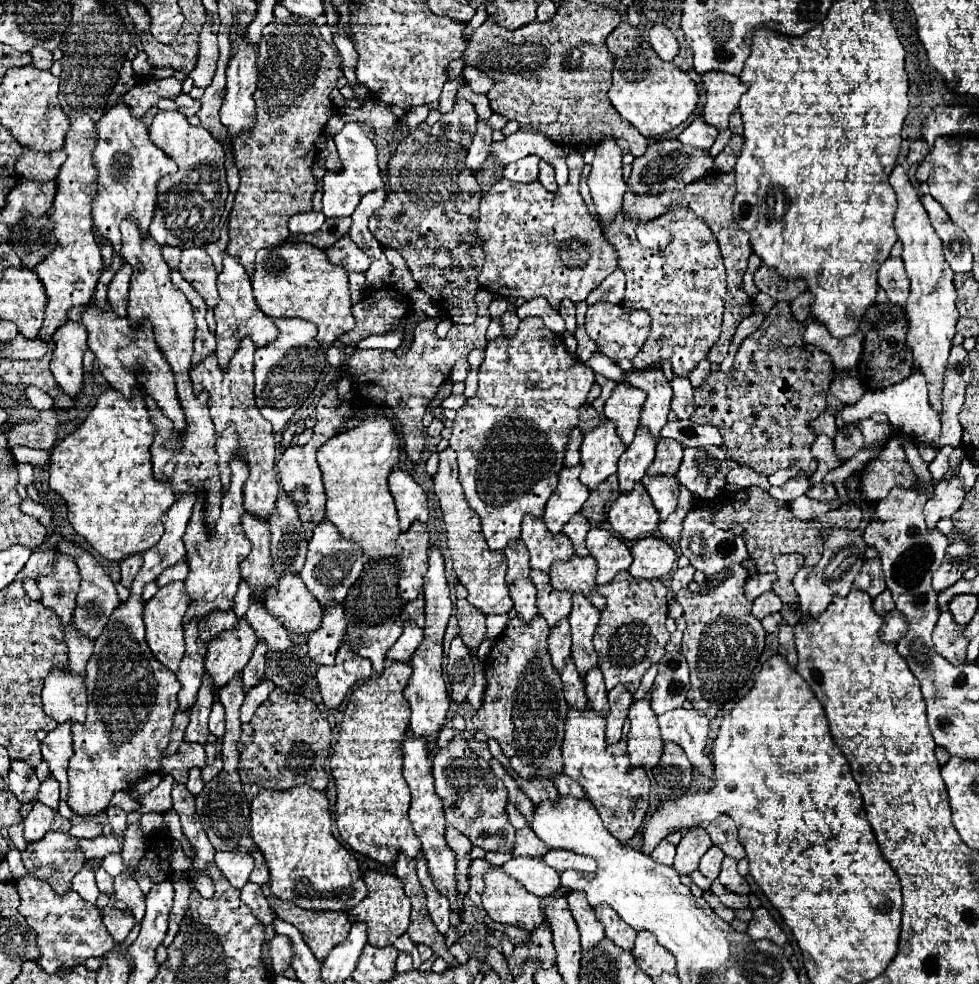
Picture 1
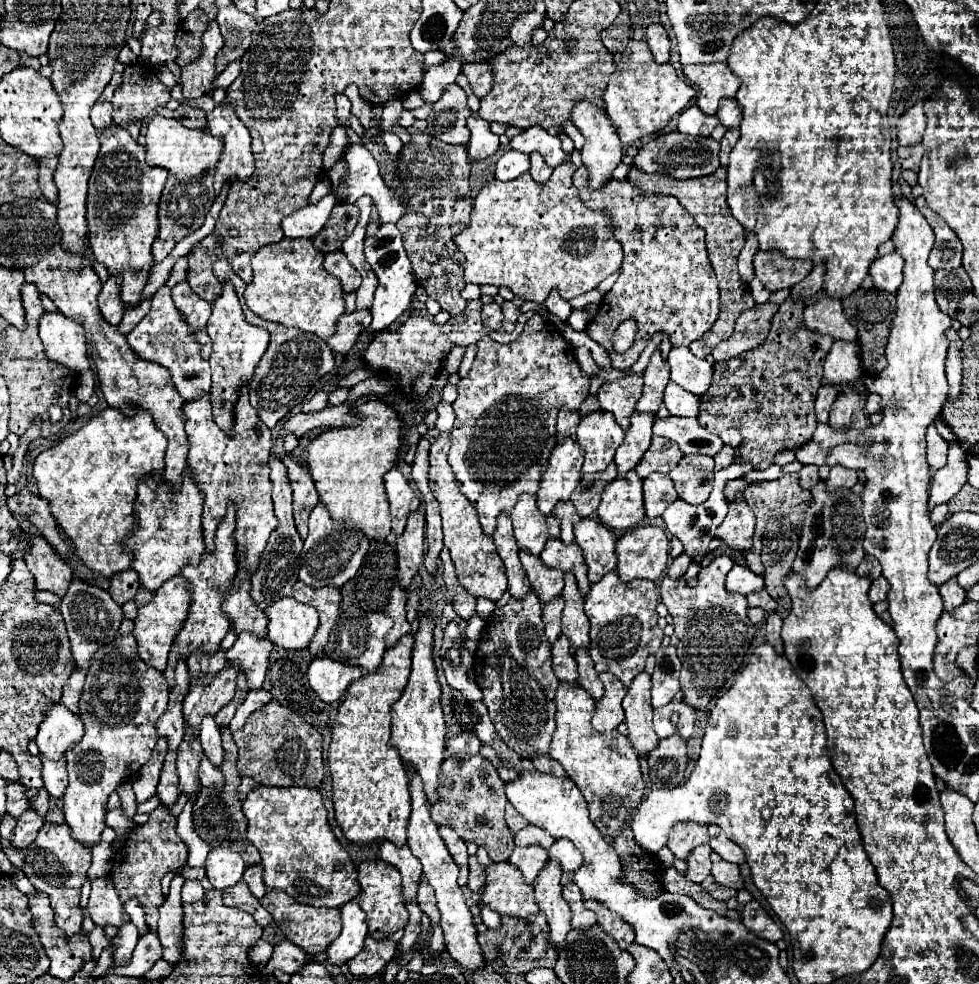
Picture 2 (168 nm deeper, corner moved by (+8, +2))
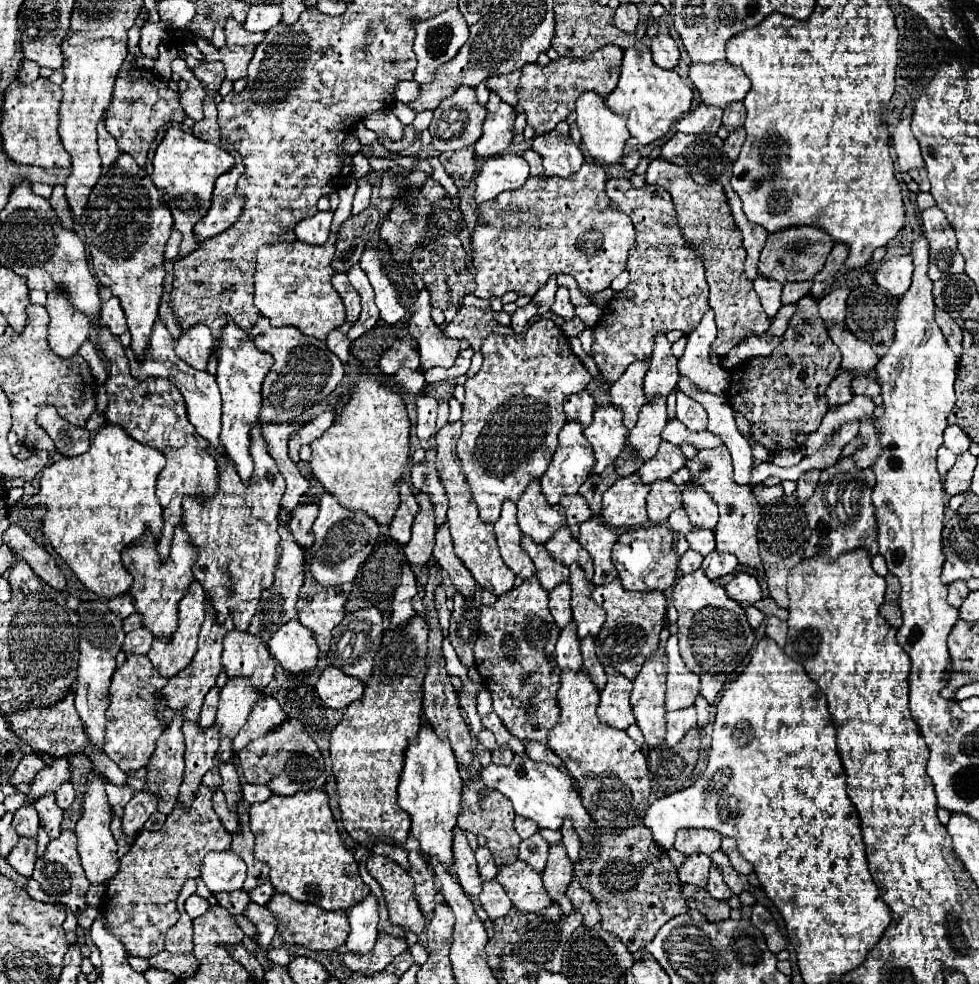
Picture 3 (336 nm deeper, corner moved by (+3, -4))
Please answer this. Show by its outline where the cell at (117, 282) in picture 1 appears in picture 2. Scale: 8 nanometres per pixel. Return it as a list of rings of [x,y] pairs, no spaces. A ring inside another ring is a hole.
[[[110,276],[98,296],[98,308],[104,316],[104,320],[114,326],[122,320],[122,314],[124,314],[124,304],[120,302],[118,292],[120,292],[120,280],[116,276]]]

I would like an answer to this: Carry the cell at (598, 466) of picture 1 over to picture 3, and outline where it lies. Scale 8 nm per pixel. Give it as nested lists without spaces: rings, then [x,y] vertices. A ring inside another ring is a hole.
[[[615,406],[595,408],[593,422],[589,428],[585,428],[585,436],[595,452],[595,474],[601,474],[609,464],[613,464],[627,444],[629,430],[623,426],[621,420],[623,414]]]

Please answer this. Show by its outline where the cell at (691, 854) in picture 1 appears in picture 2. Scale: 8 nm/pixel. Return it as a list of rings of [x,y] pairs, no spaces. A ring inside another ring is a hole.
[[[678,822],[670,830],[668,848],[676,858],[686,858],[688,852],[692,852],[700,844],[708,844],[708,828],[704,824],[692,824],[692,822]]]

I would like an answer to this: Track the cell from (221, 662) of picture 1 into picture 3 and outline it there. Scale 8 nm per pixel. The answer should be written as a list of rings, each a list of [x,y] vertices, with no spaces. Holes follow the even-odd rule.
[[[191,720],[183,722],[183,736],[185,736],[185,774],[183,774],[183,784],[179,792],[179,802],[183,806],[189,806],[197,792],[197,784],[201,784],[201,778],[205,772],[215,764],[217,748],[219,748],[219,738],[221,730],[217,724],[213,728],[201,730],[199,724],[193,724]]]

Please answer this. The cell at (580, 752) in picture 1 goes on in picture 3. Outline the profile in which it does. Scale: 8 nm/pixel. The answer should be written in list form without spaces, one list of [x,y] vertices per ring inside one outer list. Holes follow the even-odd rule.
[[[563,670],[561,688],[557,692],[561,716],[557,726],[549,732],[549,748],[563,760],[567,772],[577,782],[583,806],[595,820],[595,826],[605,832],[619,832],[623,828],[643,822],[651,794],[647,760],[641,748],[623,730],[613,730],[599,722],[595,710],[599,704],[599,690],[593,686],[585,670]]]

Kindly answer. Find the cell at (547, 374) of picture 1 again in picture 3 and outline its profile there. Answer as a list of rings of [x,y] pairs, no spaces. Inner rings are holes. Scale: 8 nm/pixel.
[[[545,318],[533,322],[525,336],[487,336],[481,354],[481,370],[465,382],[467,396],[461,416],[463,434],[457,442],[457,456],[471,488],[471,496],[477,502],[481,520],[495,524],[501,512],[501,504],[505,500],[517,502],[529,482],[539,480],[545,474],[545,468],[549,468],[549,460],[557,448],[557,436],[567,422],[563,402],[569,394],[585,390],[585,386],[591,382],[591,374],[569,348],[569,340],[561,328],[557,328],[553,320]]]

